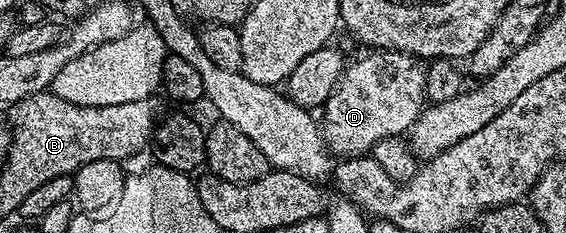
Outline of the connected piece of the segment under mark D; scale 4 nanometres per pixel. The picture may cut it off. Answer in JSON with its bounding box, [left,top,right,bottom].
[322,50,425,157]

